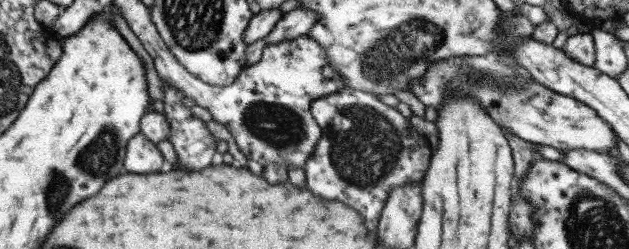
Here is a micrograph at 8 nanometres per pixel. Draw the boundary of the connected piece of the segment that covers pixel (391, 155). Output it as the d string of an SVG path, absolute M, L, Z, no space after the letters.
M345 88L313 101L310 111L321 130L321 137L304 168L309 190L321 198L339 200L347 206L353 206L365 218L365 226L375 230L390 191L405 183L422 181L432 156L429 142L416 132L410 120L397 111L396 107L384 104L369 92Z

